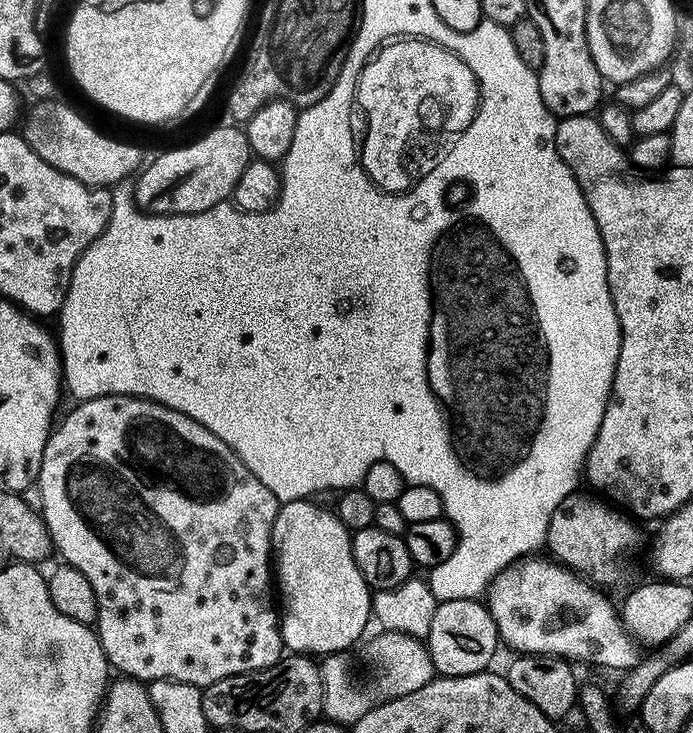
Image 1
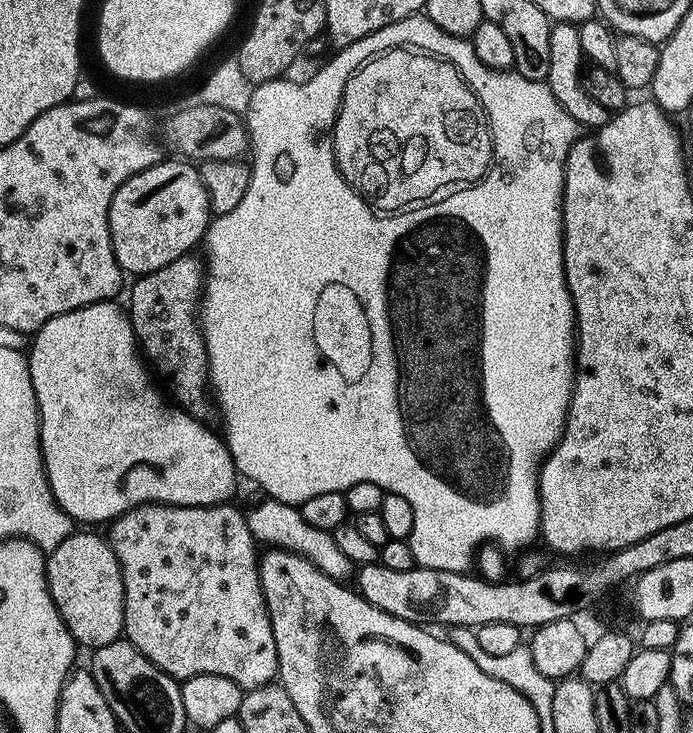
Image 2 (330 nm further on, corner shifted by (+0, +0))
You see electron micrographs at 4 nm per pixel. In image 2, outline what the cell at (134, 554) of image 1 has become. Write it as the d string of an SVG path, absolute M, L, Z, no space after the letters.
M235 503L215 504L214 506L174 506L173 504L143 504L132 508L126 514L122 514L117 520L111 521L106 532L106 539L111 544L114 554L120 563L122 570L122 582L124 583L124 630L123 635L154 666L158 666L166 674L176 677L183 682L198 674L222 674L222 678L230 678L245 690L257 688L263 684L271 684L278 676L278 654L274 646L274 630L270 626L270 614L262 594L262 582L260 581L260 556L256 547L258 541L252 536L250 526L247 525L245 513L235 508Z

